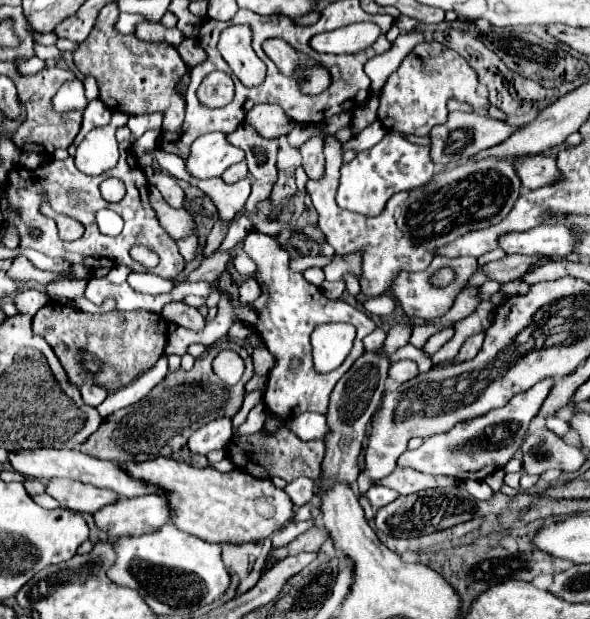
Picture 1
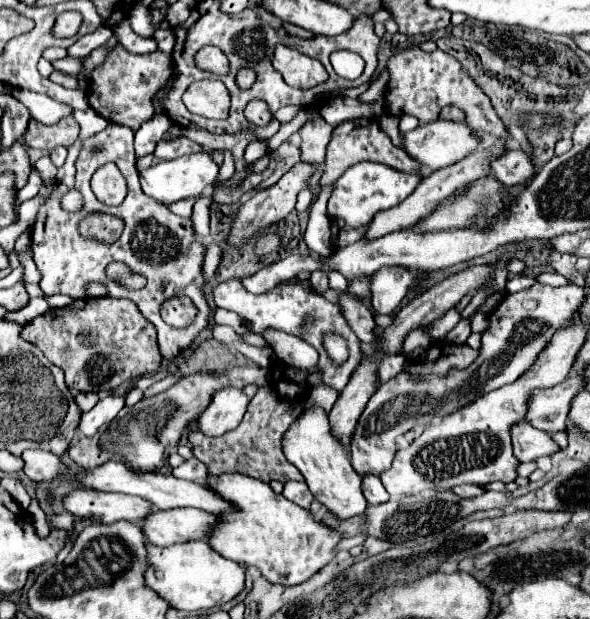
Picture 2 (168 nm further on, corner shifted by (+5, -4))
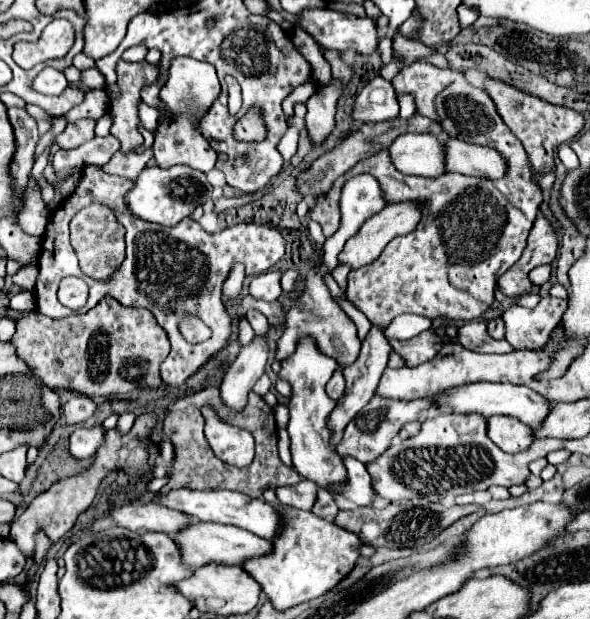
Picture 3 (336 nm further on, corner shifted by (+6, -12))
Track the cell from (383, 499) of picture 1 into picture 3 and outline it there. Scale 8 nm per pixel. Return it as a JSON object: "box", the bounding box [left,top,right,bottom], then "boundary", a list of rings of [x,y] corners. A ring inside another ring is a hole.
{"box":[342,458,376,506],"boundary":[[[344,458],[344,464],[348,470],[348,488],[342,496],[356,502],[358,506],[370,506],[372,498],[376,496],[376,490],[372,488],[372,478],[366,466],[354,458]]]}

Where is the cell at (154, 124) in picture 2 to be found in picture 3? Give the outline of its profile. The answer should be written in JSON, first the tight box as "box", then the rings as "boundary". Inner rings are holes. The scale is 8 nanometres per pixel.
{"box":[140,102,160,134],"boundary":[[[140,102],[140,120],[142,120],[142,126],[154,134],[160,126],[160,112],[154,108],[148,108],[144,102]]]}

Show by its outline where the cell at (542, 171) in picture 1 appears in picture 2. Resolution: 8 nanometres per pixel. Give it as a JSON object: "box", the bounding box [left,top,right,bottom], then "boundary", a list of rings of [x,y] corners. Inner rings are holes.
{"box":[489,148,533,184],"boundary":[[[505,148],[505,152],[489,164],[491,176],[501,184],[527,184],[533,178],[533,162],[519,148]]]}

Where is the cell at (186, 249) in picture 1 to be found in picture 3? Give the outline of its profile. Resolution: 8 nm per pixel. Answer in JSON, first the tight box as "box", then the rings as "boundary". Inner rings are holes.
{"box":[222,263,244,299],"boundary":[[[236,263],[223,284],[222,293],[224,297],[228,299],[237,299],[240,295],[244,278],[244,266],[240,263]]]}

